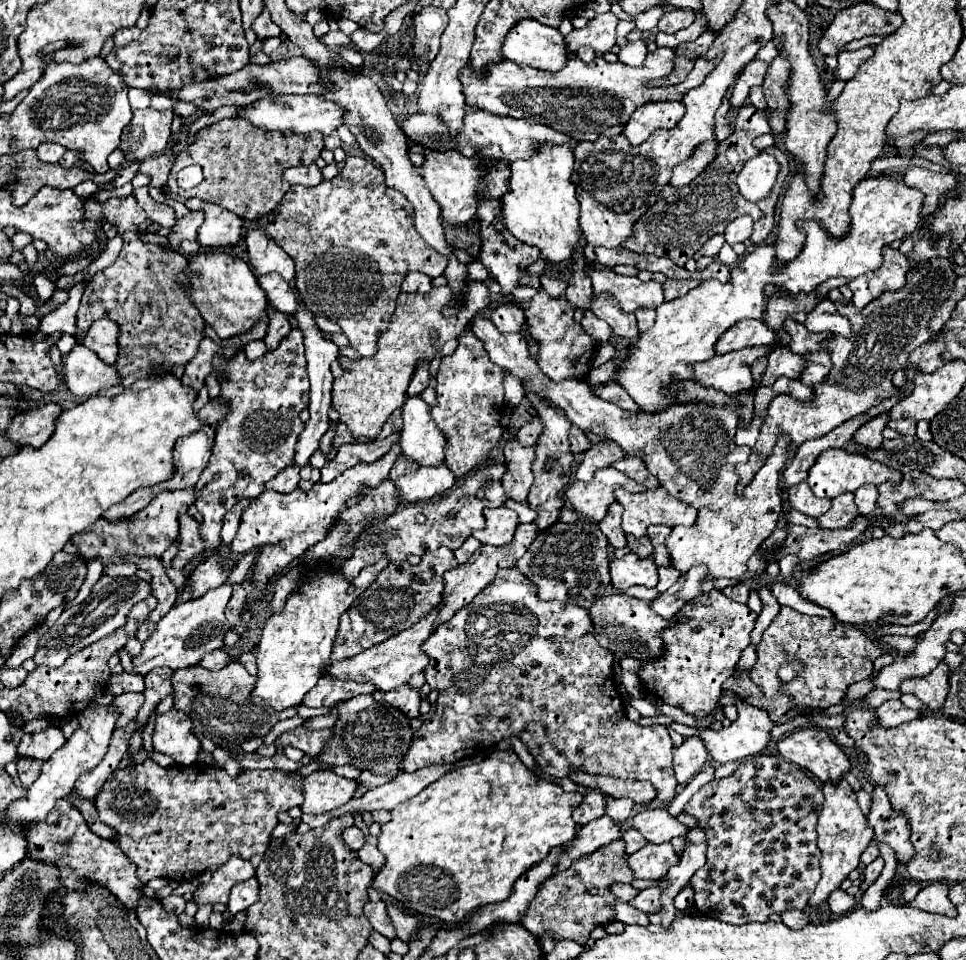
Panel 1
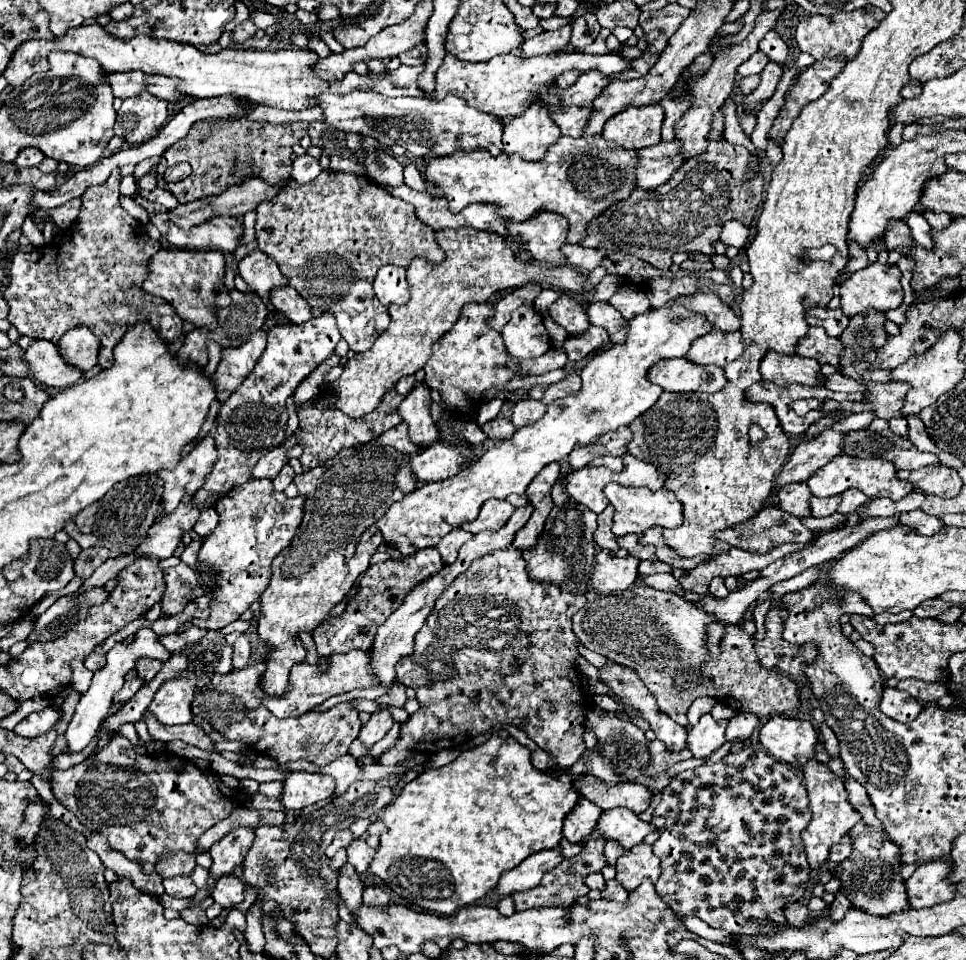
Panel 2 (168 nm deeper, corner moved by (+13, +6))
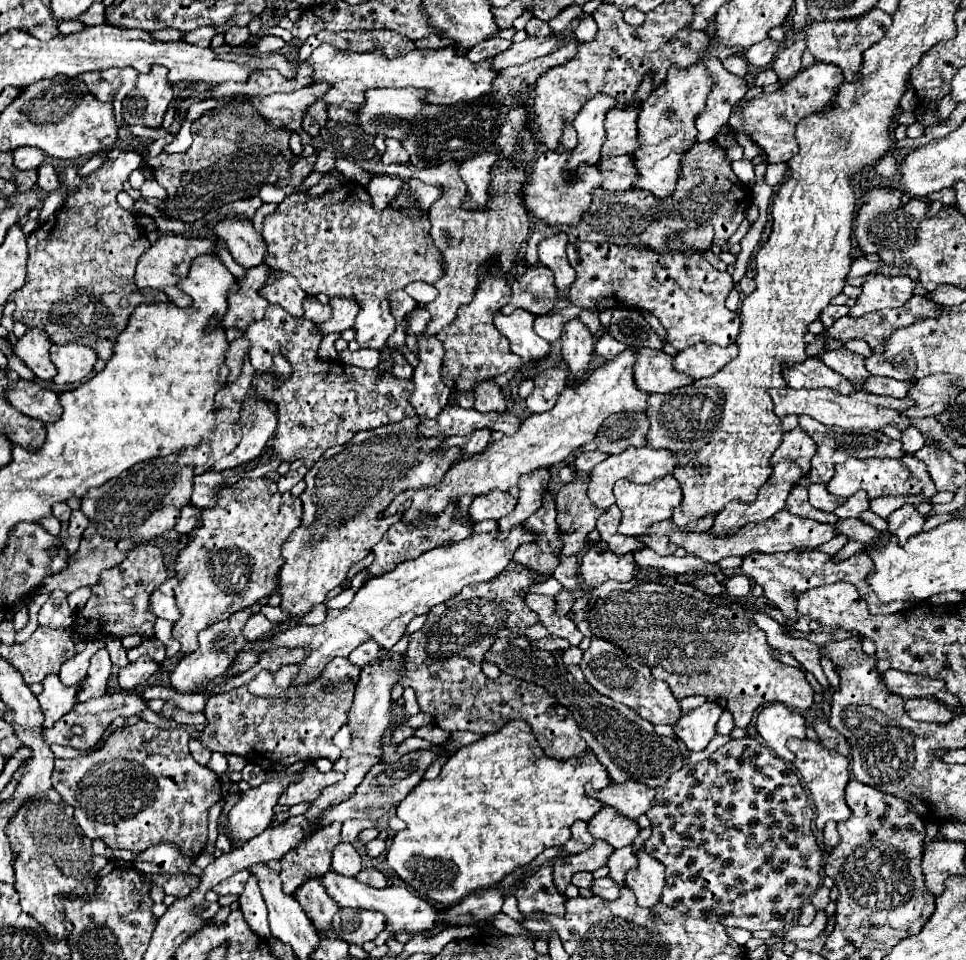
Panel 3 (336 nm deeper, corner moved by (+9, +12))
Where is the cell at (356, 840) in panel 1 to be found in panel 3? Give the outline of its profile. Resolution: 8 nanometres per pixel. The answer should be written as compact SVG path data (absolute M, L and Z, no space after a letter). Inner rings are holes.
M330 823L328 827L322 827L310 835L310 839L300 843L296 849L286 853L280 859L280 879L284 883L284 893L292 895L308 879L322 877L326 871L330 871L330 849L334 849L334 845L340 841L340 823Z

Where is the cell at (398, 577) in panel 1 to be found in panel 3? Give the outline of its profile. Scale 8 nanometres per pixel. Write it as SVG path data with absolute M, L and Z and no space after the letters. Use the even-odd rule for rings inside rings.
M366 641L348 659L350 659L350 663L354 663L354 665L358 665L362 669L362 667L374 663L376 657L378 657L378 653L380 653L378 645L374 645L374 641Z

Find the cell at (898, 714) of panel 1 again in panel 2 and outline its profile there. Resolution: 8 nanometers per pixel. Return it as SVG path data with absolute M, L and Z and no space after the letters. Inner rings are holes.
M886 687L880 701L880 711L900 723L906 723L912 721L922 711L922 705L910 693Z

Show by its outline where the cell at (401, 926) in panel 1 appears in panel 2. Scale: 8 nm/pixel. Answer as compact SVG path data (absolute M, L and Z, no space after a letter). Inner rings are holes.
M378 887L364 889L364 905L370 905L370 907L388 907L388 901L390 901L390 897L382 889L378 889Z

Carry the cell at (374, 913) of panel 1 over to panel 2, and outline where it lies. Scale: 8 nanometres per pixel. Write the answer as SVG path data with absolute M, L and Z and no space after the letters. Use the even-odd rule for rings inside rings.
M346 863L342 867L342 879L338 879L338 891L340 891L340 897L344 899L346 907L350 909L350 913L356 913L362 907L364 885L362 885L356 869L350 863Z

